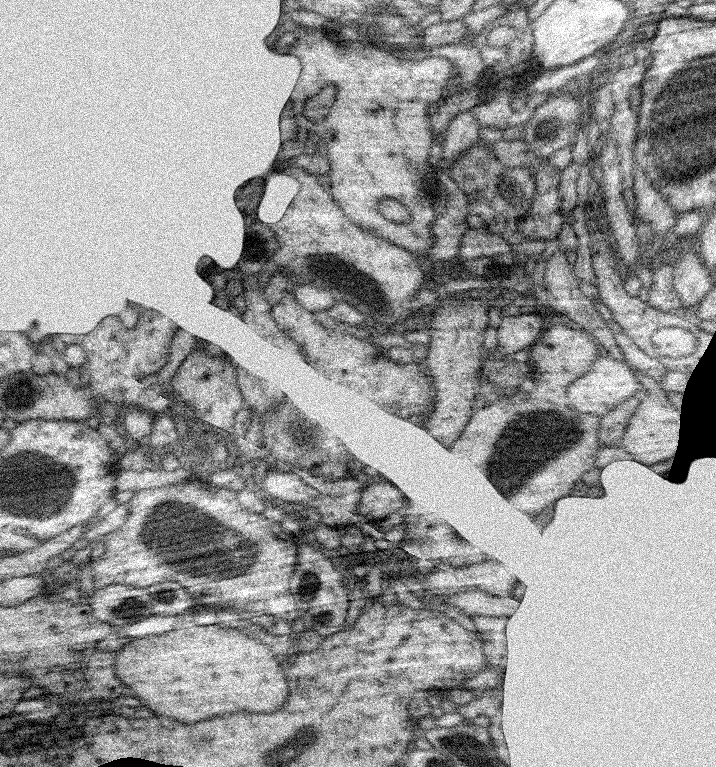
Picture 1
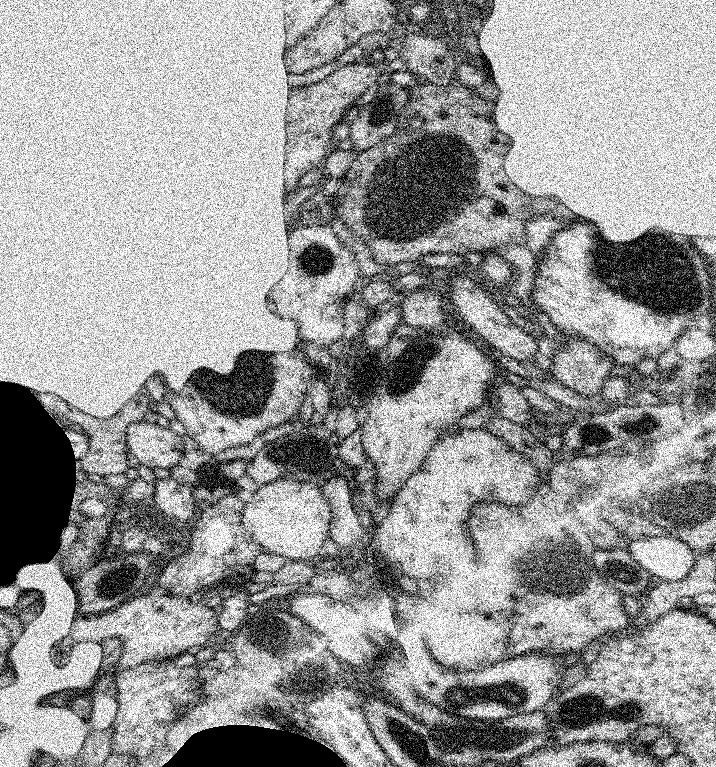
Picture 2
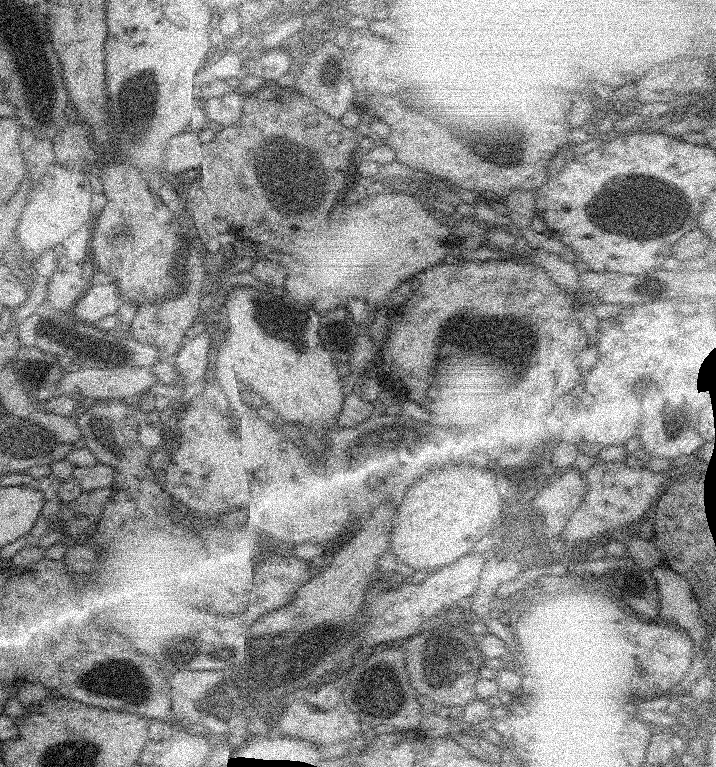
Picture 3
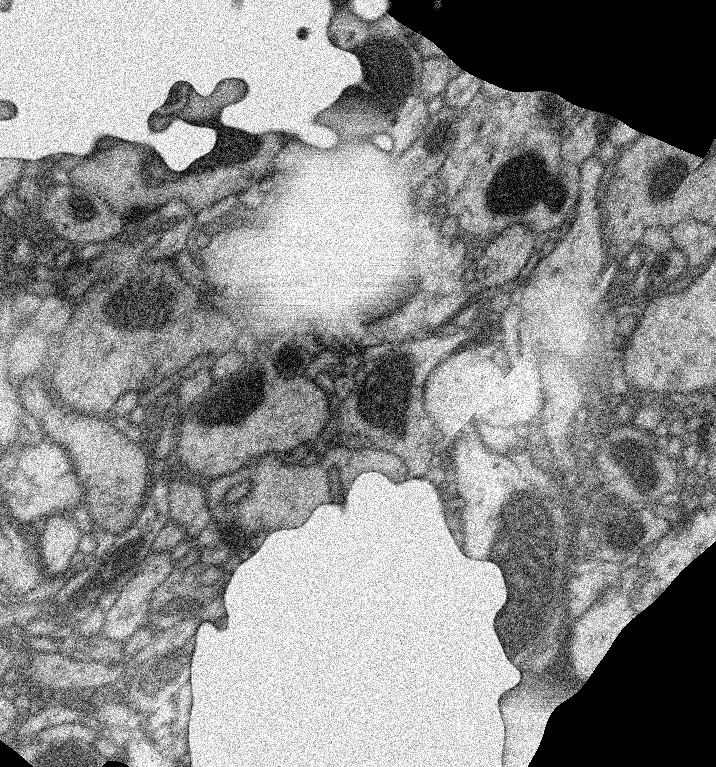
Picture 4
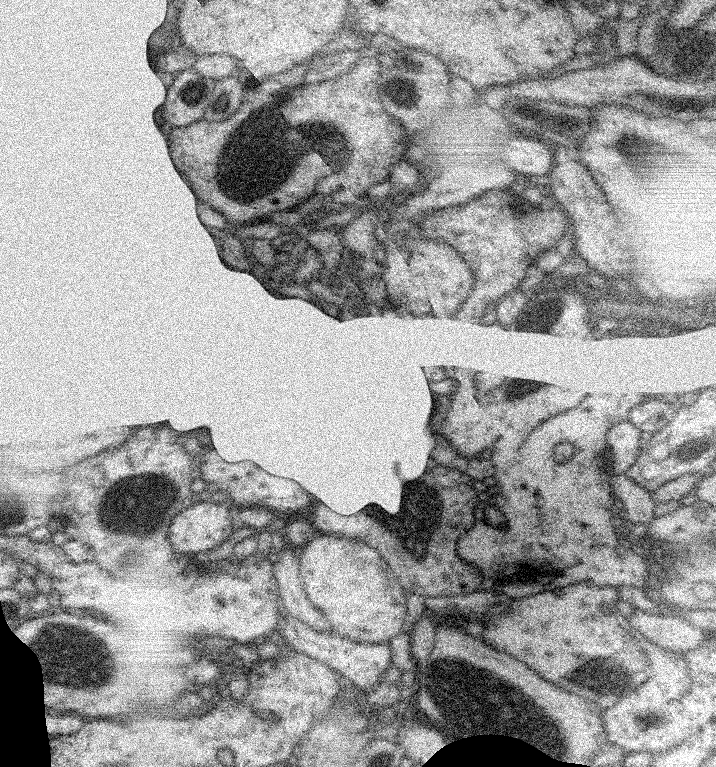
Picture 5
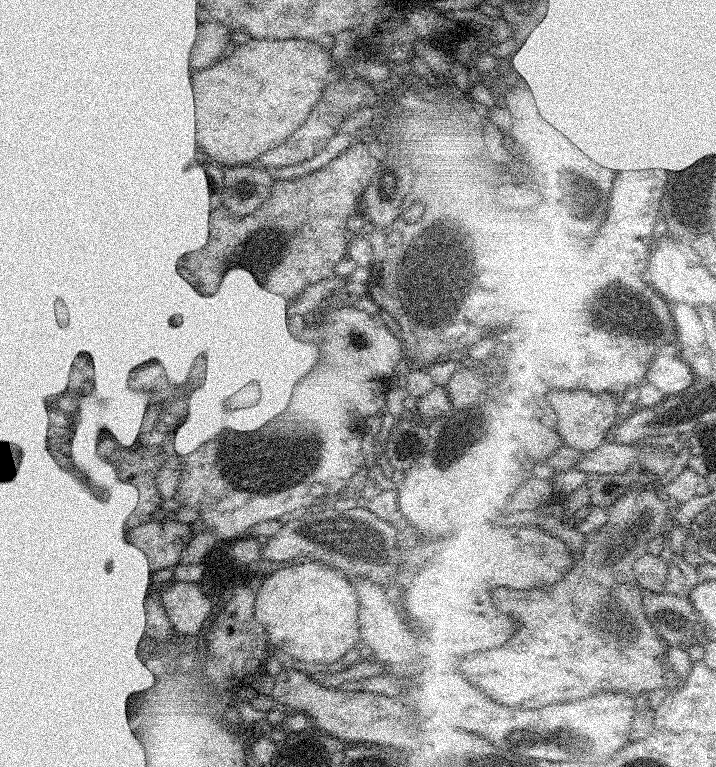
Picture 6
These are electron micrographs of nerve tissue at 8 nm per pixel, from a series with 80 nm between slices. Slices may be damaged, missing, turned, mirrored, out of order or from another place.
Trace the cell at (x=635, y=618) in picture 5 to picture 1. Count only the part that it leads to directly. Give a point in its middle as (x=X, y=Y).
(x=454, y=5)

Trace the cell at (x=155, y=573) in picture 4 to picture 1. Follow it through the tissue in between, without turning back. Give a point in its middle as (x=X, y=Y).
(x=546, y=215)

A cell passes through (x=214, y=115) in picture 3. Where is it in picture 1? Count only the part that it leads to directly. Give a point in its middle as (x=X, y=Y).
(x=344, y=495)

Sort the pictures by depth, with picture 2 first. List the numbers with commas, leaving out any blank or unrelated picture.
2, 6, 3, 4, 1, 5

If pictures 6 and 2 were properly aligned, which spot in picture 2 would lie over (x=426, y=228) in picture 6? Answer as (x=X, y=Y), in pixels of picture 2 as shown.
(x=419, y=145)

